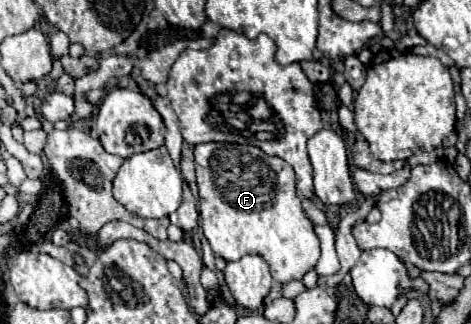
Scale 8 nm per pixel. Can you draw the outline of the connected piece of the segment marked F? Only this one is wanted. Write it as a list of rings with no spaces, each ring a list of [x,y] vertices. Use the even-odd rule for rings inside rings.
[[[207,142],[195,146],[195,164],[203,232],[217,256],[229,262],[239,260],[245,254],[257,254],[271,266],[273,280],[281,284],[301,280],[317,264],[321,254],[319,236],[313,230],[313,222],[305,214],[303,200],[297,196],[295,172],[285,160],[267,156],[263,150],[251,144],[239,144],[239,148],[233,148],[229,142]]]

